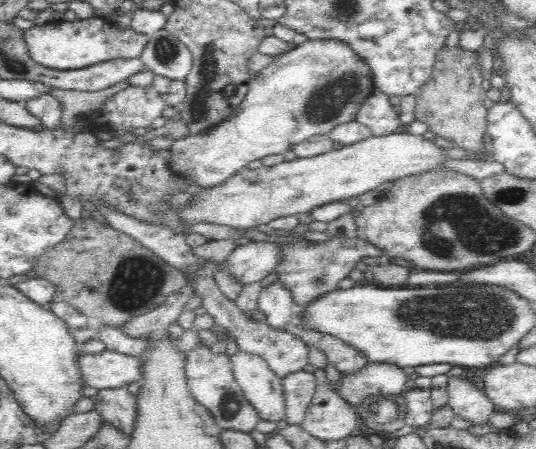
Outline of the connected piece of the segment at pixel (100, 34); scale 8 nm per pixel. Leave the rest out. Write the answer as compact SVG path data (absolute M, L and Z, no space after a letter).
M101 17L75 21L48 22L45 25L34 25L23 31L24 40L30 58L49 69L78 70L97 65L112 59L136 58L142 52L149 36L134 32L131 28L120 29L112 22Z

